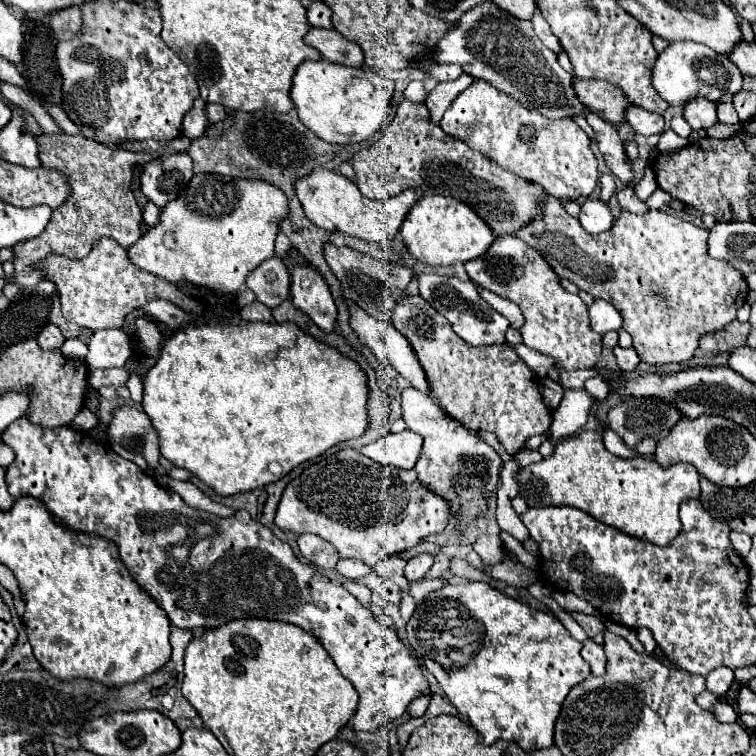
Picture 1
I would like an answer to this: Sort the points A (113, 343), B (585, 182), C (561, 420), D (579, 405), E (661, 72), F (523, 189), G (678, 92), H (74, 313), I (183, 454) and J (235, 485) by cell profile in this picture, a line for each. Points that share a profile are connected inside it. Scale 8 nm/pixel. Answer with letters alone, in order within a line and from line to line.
A
B
C D
E G
F
H
I J

